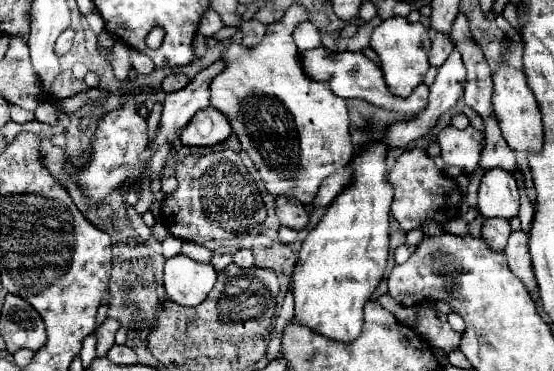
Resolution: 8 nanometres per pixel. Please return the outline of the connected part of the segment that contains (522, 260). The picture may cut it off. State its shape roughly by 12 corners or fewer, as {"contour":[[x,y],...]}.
{"contour":[[513,232],[505,248],[509,268],[527,292],[537,280],[527,248],[527,234]]}

